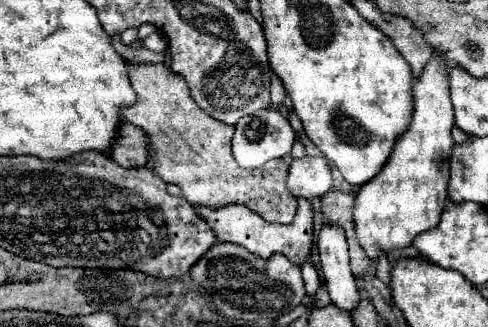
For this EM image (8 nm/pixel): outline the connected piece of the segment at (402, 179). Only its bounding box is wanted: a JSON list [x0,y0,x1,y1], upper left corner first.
[353,54,455,262]

